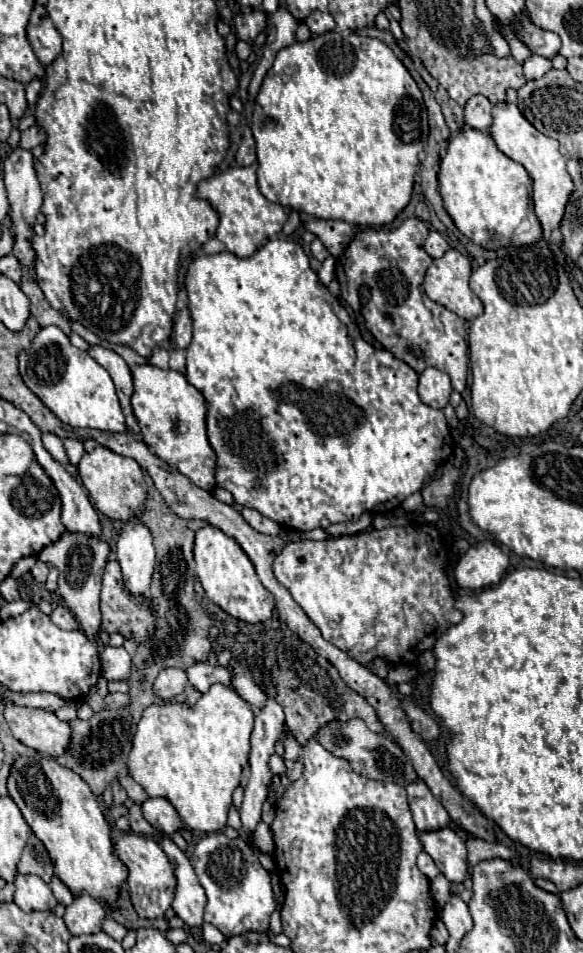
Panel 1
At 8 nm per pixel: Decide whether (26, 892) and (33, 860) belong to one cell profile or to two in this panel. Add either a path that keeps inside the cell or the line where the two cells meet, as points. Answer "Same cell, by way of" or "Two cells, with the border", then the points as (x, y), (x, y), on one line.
Two cells, with the border (18, 874), (38, 875), (39, 877), (41, 877), (41, 879), (43, 879), (43, 881), (45, 881), (45, 883), (50, 884)

